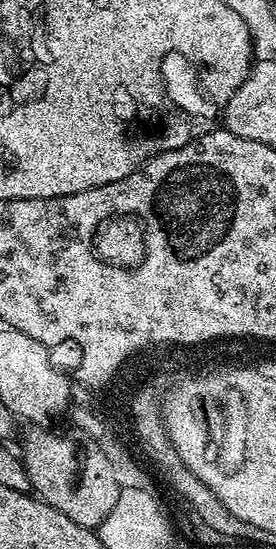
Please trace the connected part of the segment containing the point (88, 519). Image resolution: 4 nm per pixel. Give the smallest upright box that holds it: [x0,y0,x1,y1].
[22,430,121,529]

